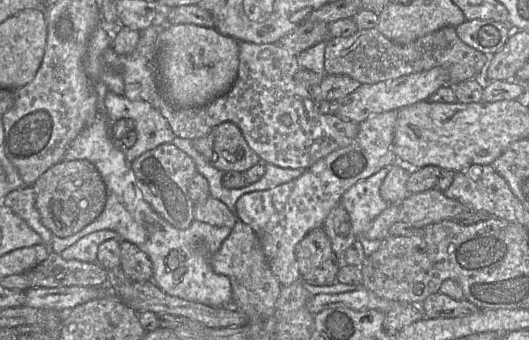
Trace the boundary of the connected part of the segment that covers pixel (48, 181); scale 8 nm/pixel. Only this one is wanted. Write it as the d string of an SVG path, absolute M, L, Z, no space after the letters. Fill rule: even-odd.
M62 160L58 162L57 164L50 167L47 171L45 171L33 184L34 185L34 192L35 192L35 207L40 215L40 219L42 224L56 237L60 238L66 238L69 237L80 230L82 230L84 227L86 227L88 224L93 222L104 210L107 202L109 200L112 200L112 194L111 189L109 186L109 182L106 182L103 175L98 171L97 167L89 162L88 160Z

